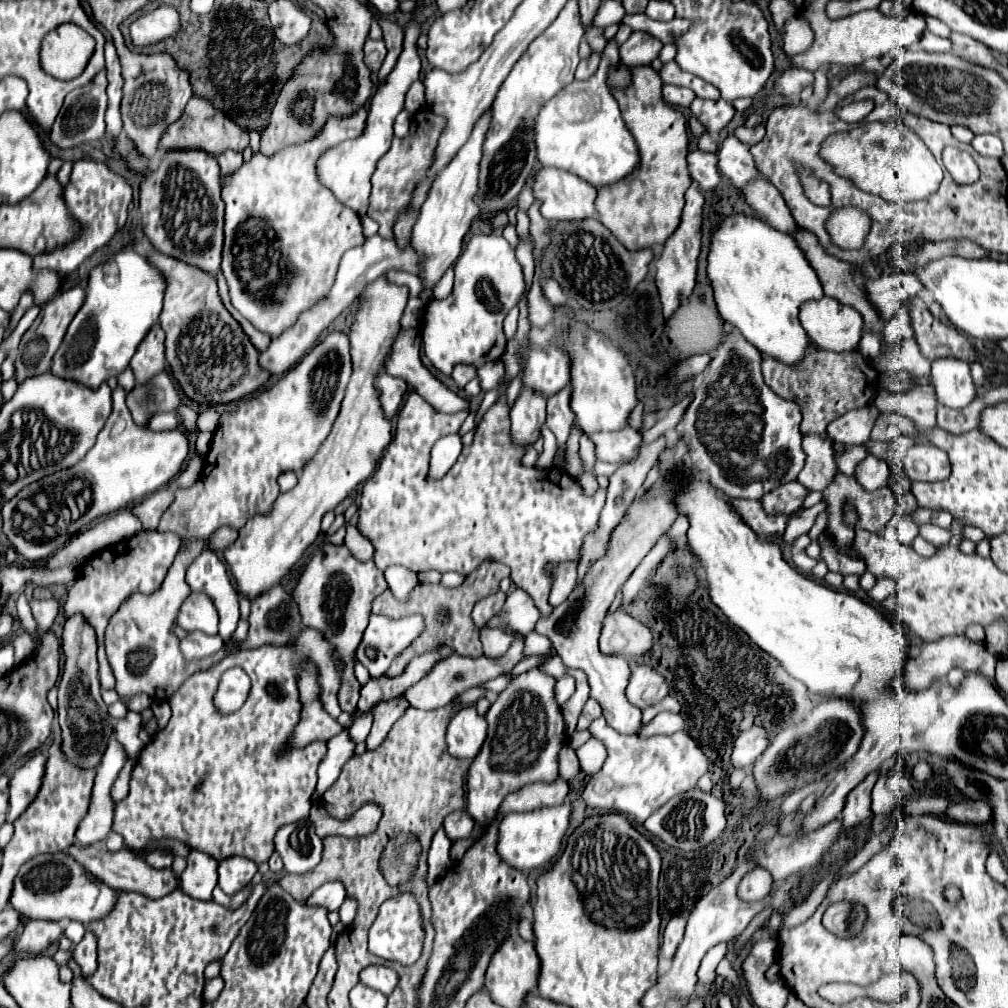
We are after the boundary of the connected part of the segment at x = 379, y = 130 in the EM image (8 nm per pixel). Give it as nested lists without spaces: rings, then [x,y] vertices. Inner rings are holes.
[[[410,22],[406,28],[404,50],[398,58],[398,64],[394,66],[394,70],[386,78],[386,84],[382,88],[378,88],[378,92],[374,94],[374,98],[370,102],[370,114],[366,120],[364,134],[360,138],[340,142],[338,146],[324,150],[316,162],[318,180],[328,190],[332,190],[332,194],[342,204],[346,204],[348,208],[352,208],[360,216],[366,214],[366,210],[368,210],[368,198],[370,198],[370,190],[372,190],[370,178],[374,174],[374,166],[390,150],[396,116],[404,108],[404,96],[406,96],[408,88],[418,80],[418,74],[420,74],[420,58],[416,54],[416,40],[418,40],[418,26],[414,22]]]

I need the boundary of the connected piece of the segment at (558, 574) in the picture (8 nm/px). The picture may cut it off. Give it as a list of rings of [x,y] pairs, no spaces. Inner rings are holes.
[[[568,562],[552,570],[552,588],[550,588],[550,604],[558,606],[565,602],[576,586],[577,564]]]

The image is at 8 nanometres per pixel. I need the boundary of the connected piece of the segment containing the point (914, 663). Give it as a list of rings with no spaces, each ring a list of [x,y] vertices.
[[[948,636],[948,638],[942,638],[940,642],[924,644],[916,656],[910,656],[906,660],[906,670],[904,670],[902,678],[898,678],[898,682],[902,682],[902,688],[906,688],[906,690],[926,690],[926,686],[930,686],[930,682],[938,682],[938,678],[946,678],[946,674],[952,668],[962,668],[964,672],[982,674],[982,676],[994,680],[996,658],[986,650],[986,646],[974,644],[966,636]]]

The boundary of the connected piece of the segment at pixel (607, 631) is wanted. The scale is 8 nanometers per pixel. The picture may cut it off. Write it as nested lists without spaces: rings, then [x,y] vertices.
[[[622,608],[610,610],[602,626],[600,650],[604,654],[632,654],[642,656],[652,646],[652,634],[648,626],[632,618]]]

